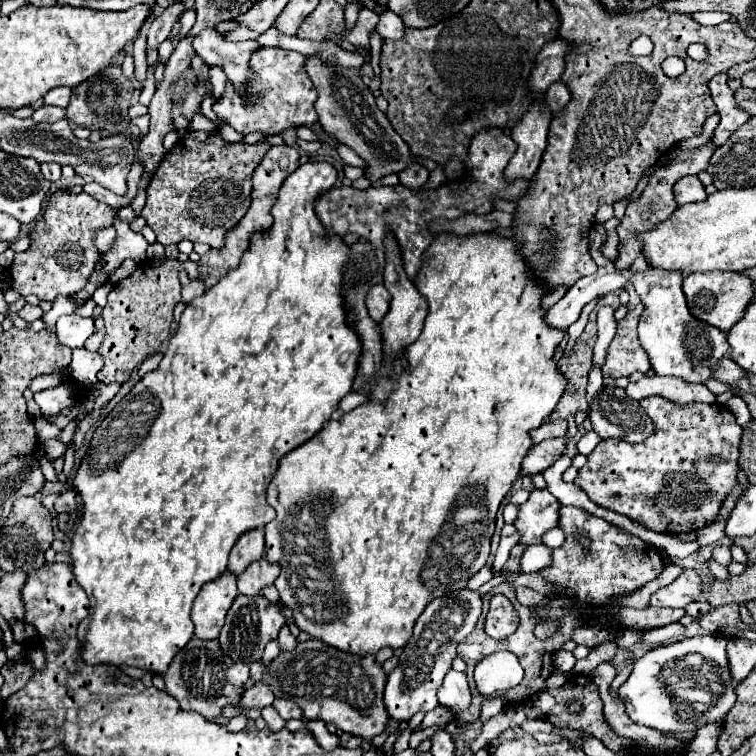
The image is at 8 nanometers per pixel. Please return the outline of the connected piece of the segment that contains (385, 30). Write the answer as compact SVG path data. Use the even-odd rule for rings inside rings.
M393 11L381 13L379 23L377 23L377 33L379 33L383 39L403 37L403 29L405 29L405 25L403 25L401 17L397 17Z

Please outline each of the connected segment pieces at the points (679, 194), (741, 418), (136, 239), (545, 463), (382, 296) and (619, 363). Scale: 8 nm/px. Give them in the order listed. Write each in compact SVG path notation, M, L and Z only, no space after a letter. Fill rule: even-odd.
M683 177L675 185L675 201L679 205L693 203L693 201L705 201L705 197L707 197L705 187L697 177Z
M733 396L730 400L728 400L725 406L734 413L739 425L744 426L750 421L751 414L748 410L747 404L741 397Z
M115 217L113 227L117 229L117 241L115 241L111 253L103 255L103 265L101 265L103 275L111 275L125 259L135 259L137 263L147 259L145 251L147 251L149 243L145 241L145 237L141 233L131 231L129 223L119 221L117 217ZM135 249L137 249L137 257L135 257Z
M567 435L557 437L557 439L547 439L531 447L529 455L525 457L521 465L521 473L533 475L533 473L543 473L547 467L551 467L567 449Z
M375 285L373 289L369 289L369 293L367 293L367 309L369 309L369 315L373 317L373 321L379 323L387 315L389 301L391 301L391 295L383 285Z
M639 303L623 321L617 323L617 335L611 341L611 353L607 353L601 367L603 377L629 377L635 371L647 373L651 369L651 363L637 339L637 323L641 313L643 305Z

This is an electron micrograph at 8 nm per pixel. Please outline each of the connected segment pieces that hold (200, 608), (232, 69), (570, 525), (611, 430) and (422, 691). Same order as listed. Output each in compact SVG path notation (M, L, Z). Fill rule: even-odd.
M225 571L213 583L205 583L191 611L191 621L195 623L195 637L217 639L225 623L225 613L235 597L237 579L229 577L229 571Z
M205 29L193 39L193 49L209 67L221 67L227 81L241 89L253 81L253 69L249 69L249 57L259 49L257 41L231 43L225 41L215 29Z
M561 507L561 519L559 529L565 531L565 543L557 549L553 549L551 565L541 569L539 575L551 585L549 595L541 595L531 587L519 587L517 589L517 601L521 605L545 605L545 601L553 597L563 597L571 603L573 613L581 613L585 619L593 619L597 623L605 623L613 627L615 631L633 629L633 631L651 631L665 627L669 623L681 621L681 617L687 613L685 609L679 611L667 611L665 607L647 607L647 609L631 609L621 607L619 601L627 593L633 593L635 589L643 587L645 583L653 580L664 569L664 562L658 549L646 546L641 539L627 535L625 531L609 525L607 521L589 515L587 511L581 511L577 507ZM585 529L585 533L591 537L591 547L583 549L575 543L575 531Z
M605 385L591 401L589 421L597 435L641 443L655 433L653 421L643 413L639 401L627 397L623 387Z
M463 589L455 599L443 601L433 599L413 629L409 643L405 645L399 665L391 671L385 685L385 707L389 717L397 721L411 719L417 711L431 711L439 705L437 689L445 673L451 669L453 659L457 657L457 645L475 629L481 615L481 593Z

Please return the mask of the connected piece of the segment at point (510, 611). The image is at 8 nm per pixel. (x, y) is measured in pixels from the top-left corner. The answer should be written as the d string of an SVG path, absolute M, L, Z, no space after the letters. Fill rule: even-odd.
M497 595L491 599L491 609L485 619L485 633L495 639L505 639L517 631L517 611L513 609L511 601Z

